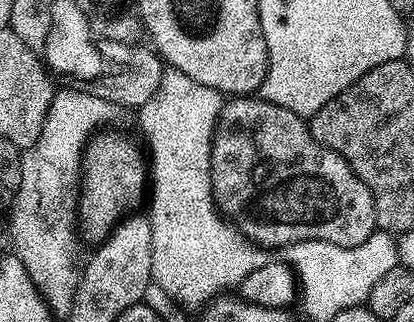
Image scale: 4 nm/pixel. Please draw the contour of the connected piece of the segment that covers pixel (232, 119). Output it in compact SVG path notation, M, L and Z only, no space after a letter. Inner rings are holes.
M255 94L236 96L226 102L219 112L219 121L213 124L211 189L220 213L246 240L252 240L264 250L286 249L306 240L352 248L361 246L361 242L375 233L375 203L371 191L357 178L345 158L313 138L304 117Z

